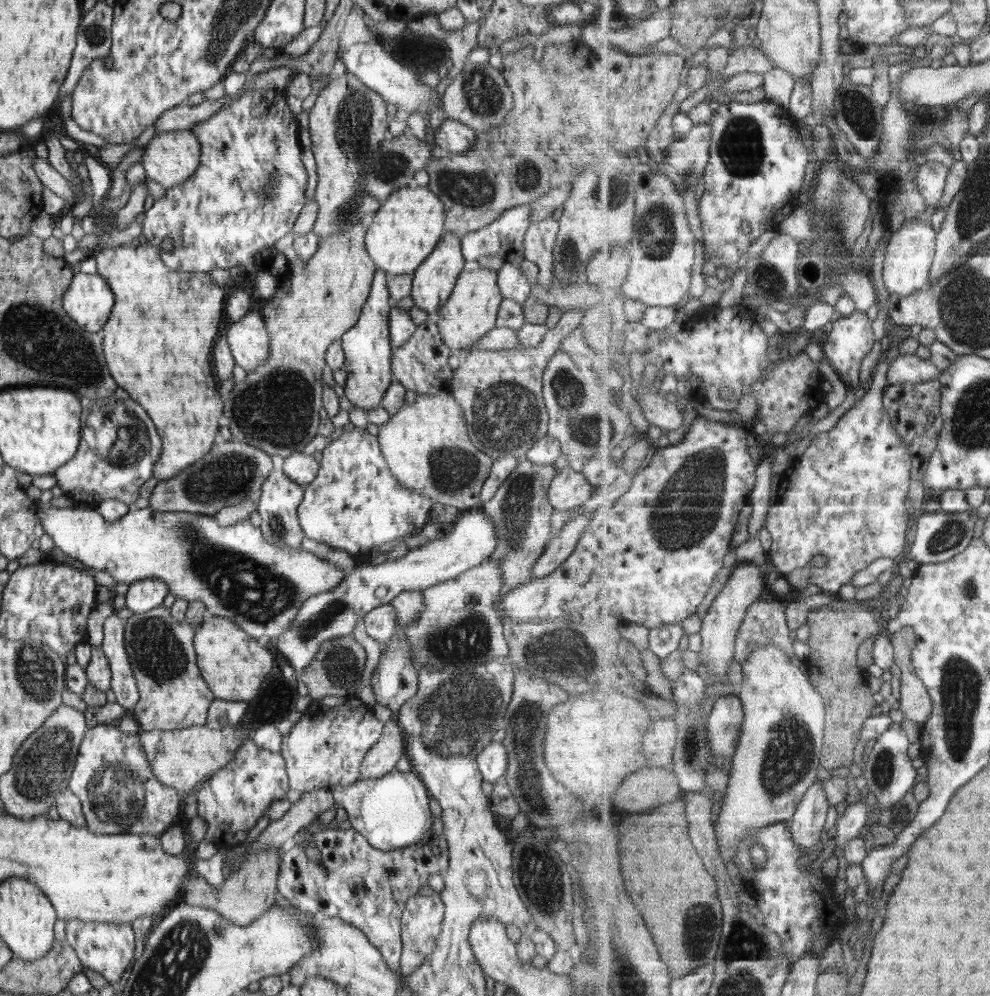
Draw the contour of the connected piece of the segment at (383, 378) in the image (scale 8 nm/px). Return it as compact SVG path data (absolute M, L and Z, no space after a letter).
M377 269L370 286L370 294L362 307L362 314L357 323L341 338L347 372L345 396L355 407L372 410L376 406L381 406L382 398L393 382L390 362L392 347L389 337L389 314L392 302L387 274Z

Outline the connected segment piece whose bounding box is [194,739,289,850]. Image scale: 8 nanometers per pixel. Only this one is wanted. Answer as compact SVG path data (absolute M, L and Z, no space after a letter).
M246 740L238 748L234 760L213 774L194 793L197 816L206 820L206 840L213 840L216 847L229 850L242 844L263 816L264 810L273 800L285 798L288 790L289 778L281 753L259 747L253 740Z

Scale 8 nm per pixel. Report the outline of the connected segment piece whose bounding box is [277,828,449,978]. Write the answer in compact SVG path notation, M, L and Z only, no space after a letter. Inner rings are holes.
M350 828L314 832L310 842L291 844L282 856L277 878L277 890L292 905L304 913L319 913L338 917L360 929L380 950L388 968L400 978L401 918L405 904L415 897L430 875L444 876L448 870L448 840L430 829L424 838L412 846L394 852L384 852L370 846L366 837ZM306 843L316 843L322 851L322 863L316 865L307 858Z

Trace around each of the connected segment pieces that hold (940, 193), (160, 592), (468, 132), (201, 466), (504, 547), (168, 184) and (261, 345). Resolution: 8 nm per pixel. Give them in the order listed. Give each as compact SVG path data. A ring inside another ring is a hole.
M927 162L920 167L917 181L922 193L925 194L930 206L938 207L942 198L945 198L952 167L942 162Z
M146 578L129 585L126 592L126 606L134 614L143 614L160 607L169 594L169 589L158 578Z
M445 117L431 138L444 154L468 152L475 144L475 132L458 120Z
M220 440L216 442L210 452L203 454L192 466L188 466L184 471L179 471L174 478L159 481L149 499L149 507L160 512L193 512L216 516L216 512L224 507L234 506L244 499L254 499L256 506L259 506L262 483L272 471L272 458L266 450L255 446L244 444L243 442L227 442Z
M521 459L521 463L504 479L498 491L490 501L486 501L483 511L488 514L488 518L494 522L496 530L496 547L492 555L488 555L487 560L500 562L502 578L504 582L501 590L495 596L493 602L501 622L503 623L503 634L506 640L513 638L513 629L518 624L515 620L509 620L502 611L502 604L505 595L512 593L516 588L529 584L532 578L532 566L540 558L546 548L546 543L553 537L550 520L556 511L548 502L548 486L554 478L556 469L552 465L546 467L534 465L530 460Z
M172 130L155 135L147 144L142 156L142 166L149 180L158 182L166 190L183 184L198 169L201 164L201 147L198 140L191 134L190 130Z
M252 311L234 322L226 332L234 362L250 372L270 358L270 335L261 311Z

